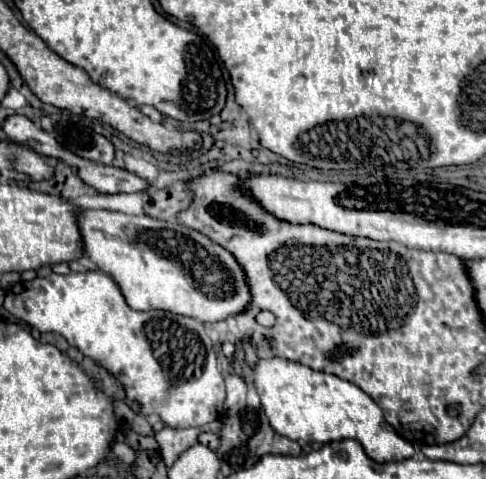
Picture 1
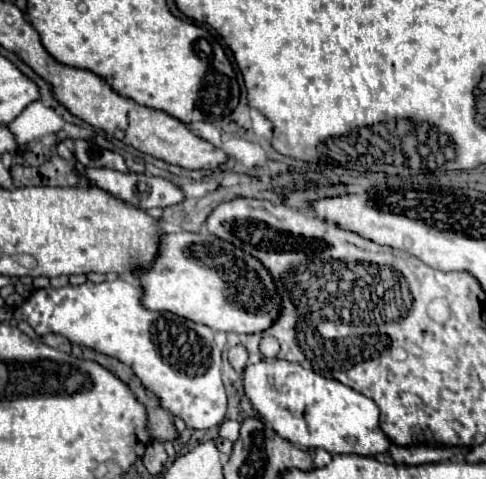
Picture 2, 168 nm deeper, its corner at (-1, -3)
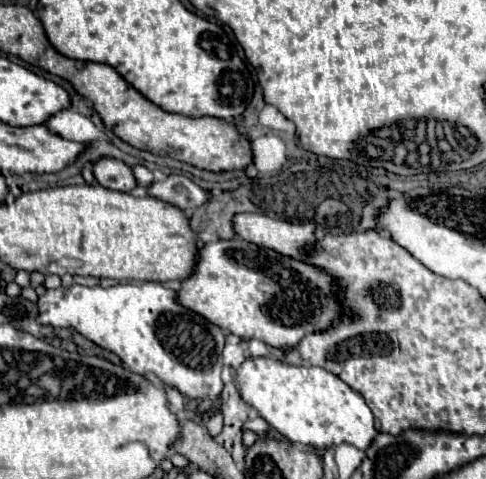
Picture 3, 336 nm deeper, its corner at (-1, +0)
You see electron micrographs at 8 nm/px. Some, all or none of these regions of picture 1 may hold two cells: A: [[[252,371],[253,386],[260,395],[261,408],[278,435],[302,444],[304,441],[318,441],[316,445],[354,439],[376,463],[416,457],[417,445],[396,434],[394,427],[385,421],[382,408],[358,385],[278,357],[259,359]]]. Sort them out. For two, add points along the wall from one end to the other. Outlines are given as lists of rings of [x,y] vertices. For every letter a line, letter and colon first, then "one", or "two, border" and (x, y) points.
A: one

